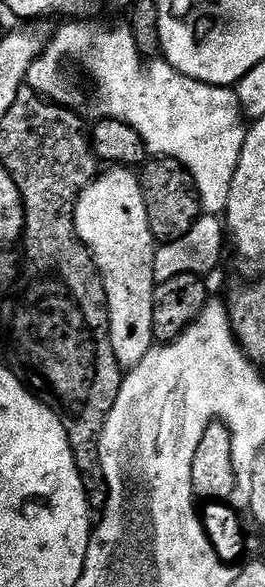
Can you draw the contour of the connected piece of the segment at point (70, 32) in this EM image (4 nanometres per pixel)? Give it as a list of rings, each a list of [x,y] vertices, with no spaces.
[[[122,23],[115,29],[66,25],[55,35],[54,42],[43,48],[26,76],[27,86],[61,106],[71,104],[70,85],[62,70],[66,56],[86,65],[98,92],[102,117],[115,117],[128,123],[146,144],[147,154],[179,161],[196,183],[203,214],[225,214],[232,175],[236,175],[248,132],[242,105],[233,88],[192,79],[173,69],[164,59],[147,60],[136,47],[129,24]]]

